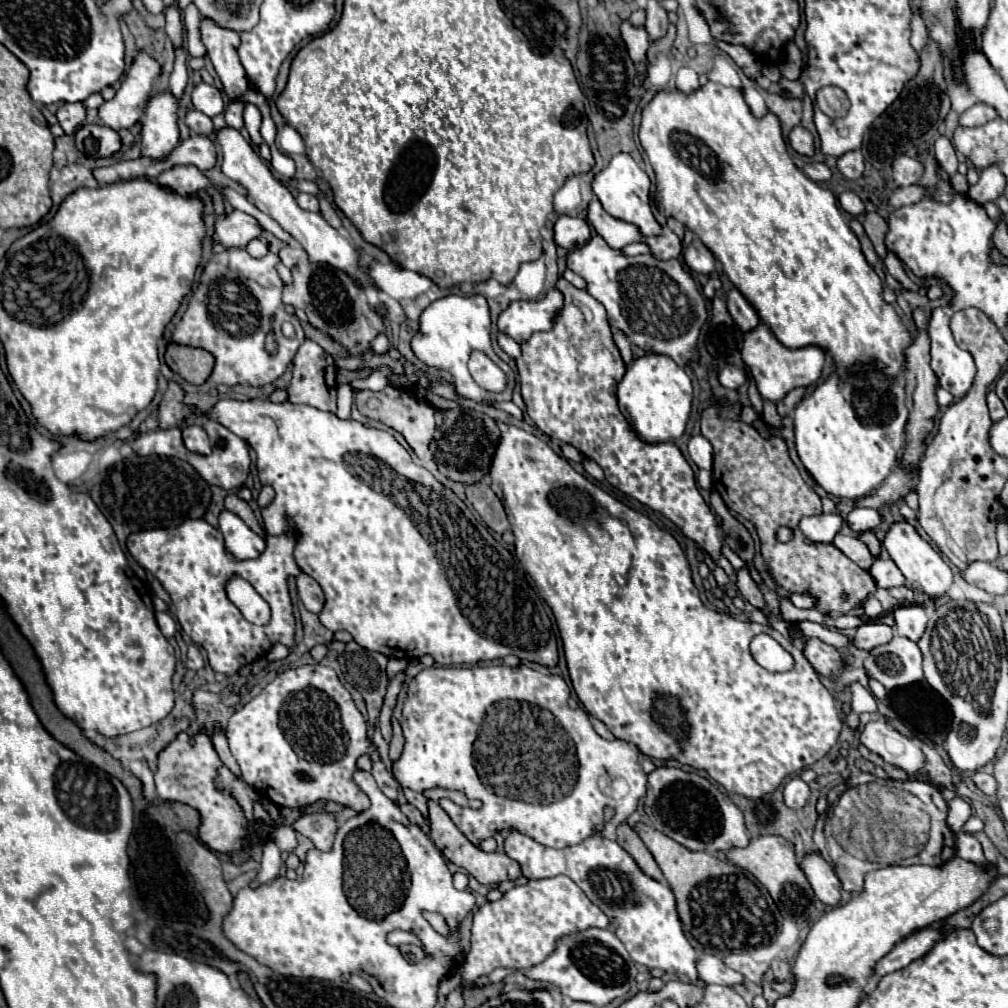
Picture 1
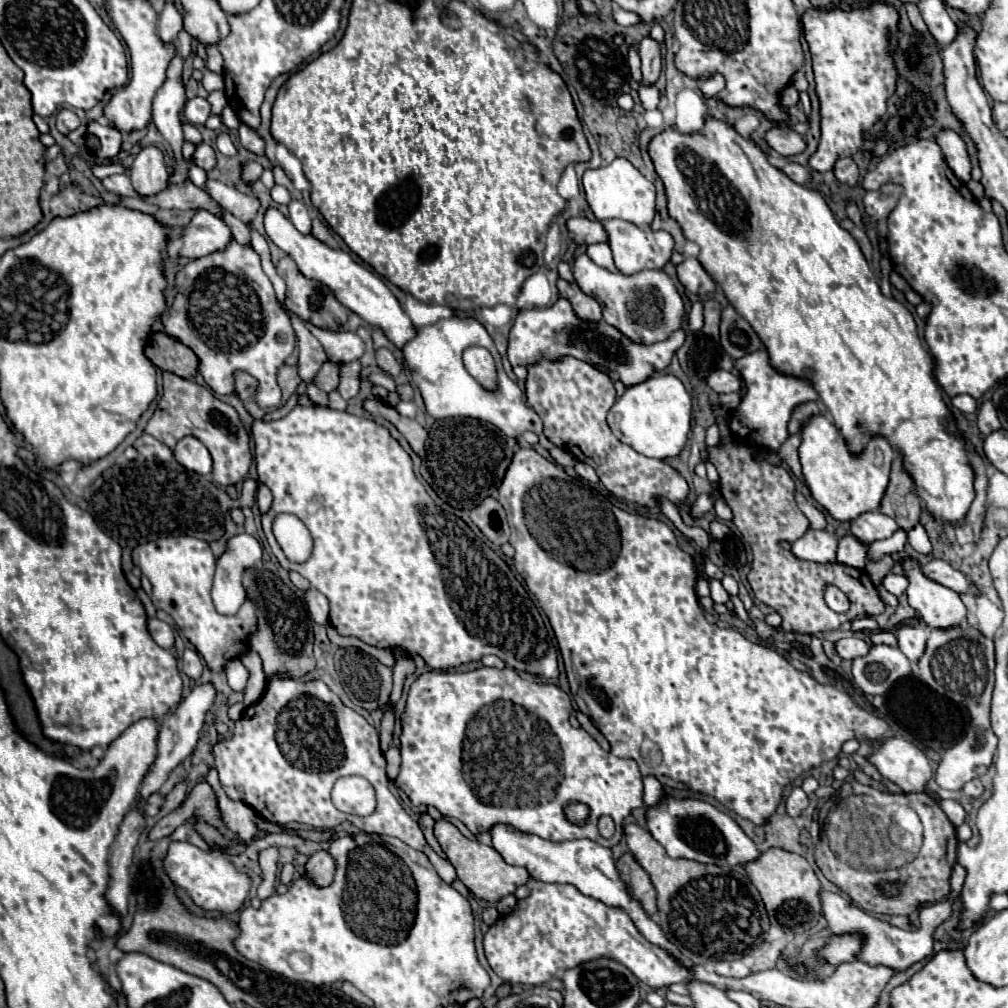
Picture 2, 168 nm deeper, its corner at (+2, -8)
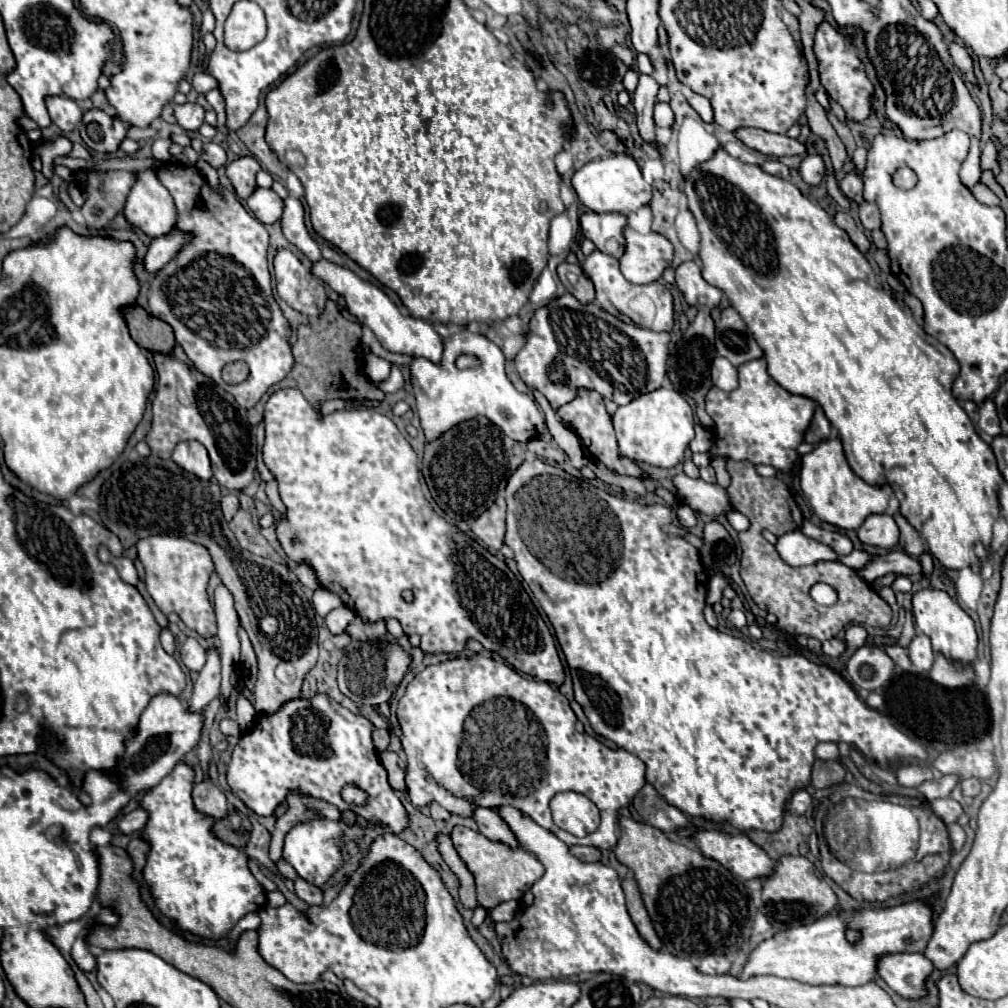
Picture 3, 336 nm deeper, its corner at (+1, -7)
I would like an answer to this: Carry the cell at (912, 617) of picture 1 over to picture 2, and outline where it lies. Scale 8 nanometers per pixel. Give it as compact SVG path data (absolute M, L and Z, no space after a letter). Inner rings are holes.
M900 626L896 630L898 636L898 648L908 656L912 666L918 664L920 656L926 648L926 630L922 626Z

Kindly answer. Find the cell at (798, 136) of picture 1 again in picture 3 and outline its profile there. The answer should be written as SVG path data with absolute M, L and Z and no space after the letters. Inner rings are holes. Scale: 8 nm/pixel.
M737 129L735 135L751 149L761 151L771 157L785 157L785 155L799 155L807 153L807 147L799 143L797 139L791 139L787 135L769 133L763 129Z

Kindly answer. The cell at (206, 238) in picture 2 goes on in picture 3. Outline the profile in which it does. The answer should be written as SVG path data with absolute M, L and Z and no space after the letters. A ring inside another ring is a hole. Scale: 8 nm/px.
M173 229L171 233L167 235L161 235L157 237L151 245L149 245L149 251L145 255L145 267L149 271L159 271L161 267L165 267L173 257L177 257L185 245L193 239L193 233L185 233L185 231L179 231L179 229Z

